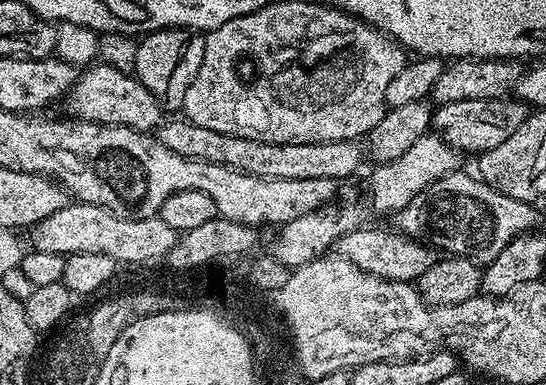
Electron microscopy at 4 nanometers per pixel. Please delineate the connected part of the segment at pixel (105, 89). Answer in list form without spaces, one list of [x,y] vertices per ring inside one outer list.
[[[95,63],[81,71],[74,86],[62,101],[69,117],[95,124],[117,124],[133,128],[136,132],[151,133],[162,123],[162,109],[159,102],[142,86],[135,75],[114,70],[114,66]]]

